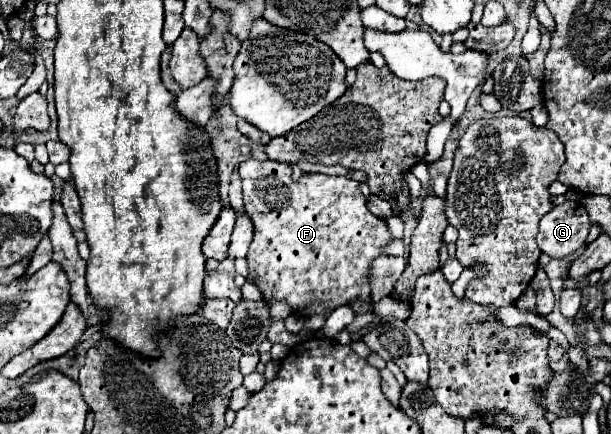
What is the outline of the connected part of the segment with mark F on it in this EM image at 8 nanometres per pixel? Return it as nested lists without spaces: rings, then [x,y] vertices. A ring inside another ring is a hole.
[[[246,160],[240,164],[240,176],[244,186],[244,208],[254,222],[254,240],[248,250],[250,282],[256,282],[268,304],[286,300],[298,314],[318,314],[334,310],[354,298],[368,298],[368,270],[370,262],[382,254],[382,246],[390,240],[390,230],[384,220],[374,216],[366,208],[366,198],[360,192],[360,182],[348,176],[324,176],[302,174],[300,180],[292,180],[292,168],[286,162],[276,160]]]

